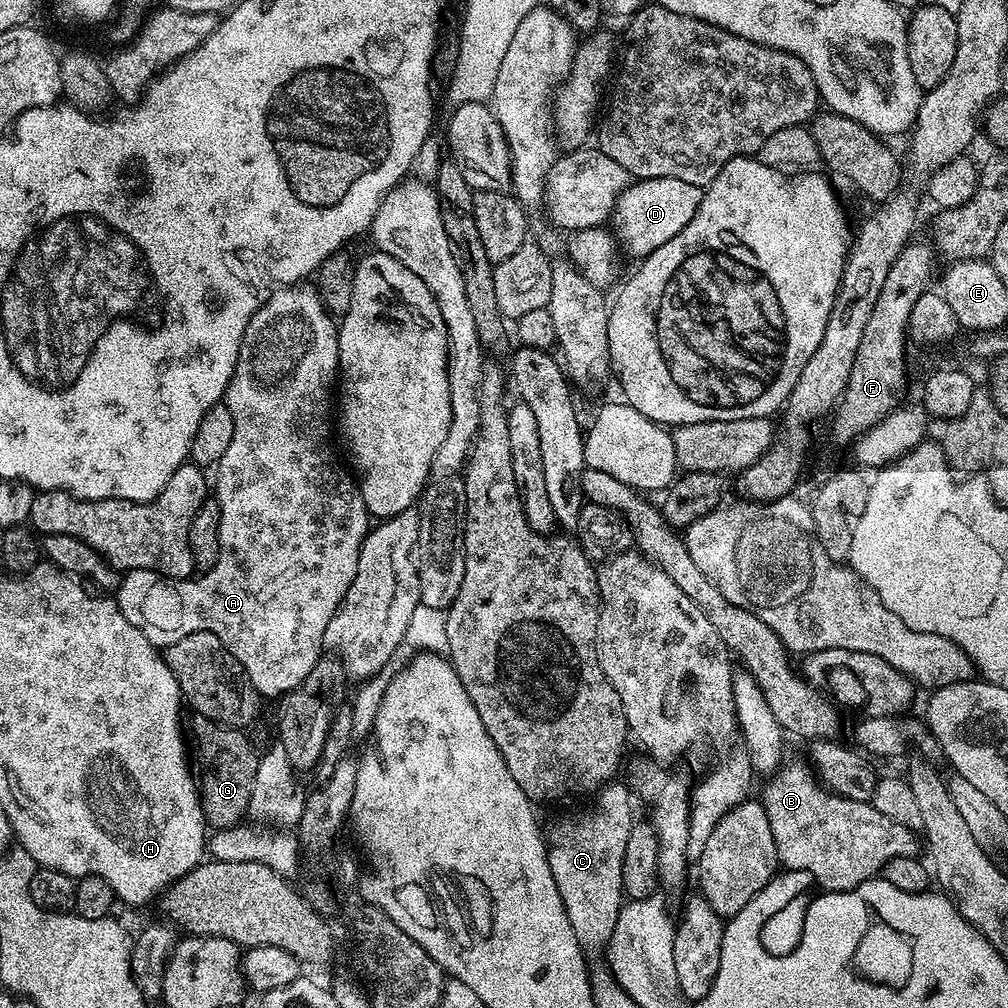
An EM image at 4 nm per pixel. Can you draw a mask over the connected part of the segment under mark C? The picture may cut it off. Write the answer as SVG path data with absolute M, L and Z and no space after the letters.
M609 782L595 793L593 800L596 801L593 802L592 808L586 809L585 812L576 812L573 816L564 816L546 828L550 874L554 874L554 886L558 886L558 894L562 894L562 906L566 906L566 918L570 918L574 938L578 938L578 946L585 954L603 953L607 949L608 941L618 922L622 901L625 899L622 886L622 854L626 854L626 838L630 838L634 823L634 796L627 783L616 783Z

